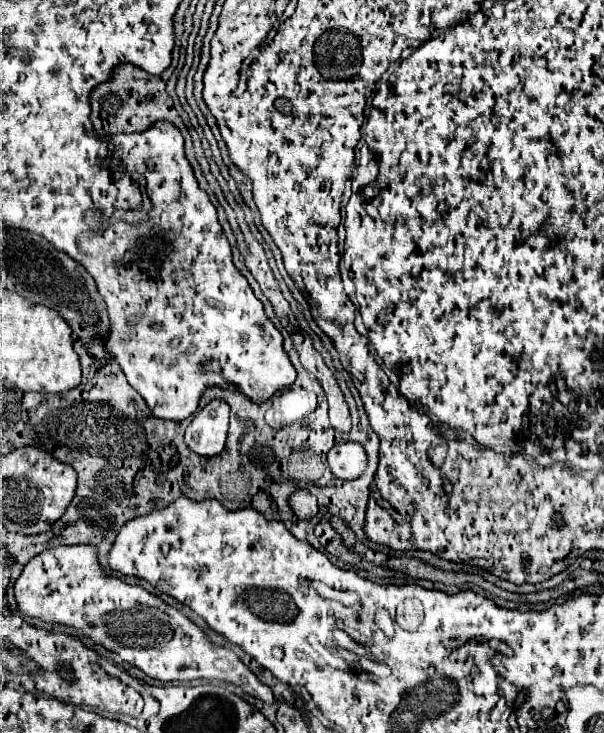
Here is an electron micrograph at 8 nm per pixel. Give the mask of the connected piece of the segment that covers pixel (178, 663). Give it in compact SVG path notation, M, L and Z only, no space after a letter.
M59 546L31 558L25 564L21 576L15 580L15 598L17 598L19 612L23 612L25 616L31 616L43 622L73 626L75 630L81 630L95 644L105 646L107 650L119 654L125 662L143 670L149 678L155 678L161 682L187 682L195 678L225 680L265 702L273 698L271 688L265 686L237 658L237 654L233 654L227 648L211 644L205 632L199 626L195 626L187 616L183 616L177 608L165 604L161 598L157 598L155 594L147 592L141 586L131 586L119 578L107 576L97 562L97 550L91 546Z

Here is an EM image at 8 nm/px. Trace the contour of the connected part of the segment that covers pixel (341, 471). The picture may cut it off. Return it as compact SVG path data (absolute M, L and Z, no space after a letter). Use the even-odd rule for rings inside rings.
M343 442L333 446L327 454L327 462L333 476L341 480L355 480L367 468L365 450L357 442Z

